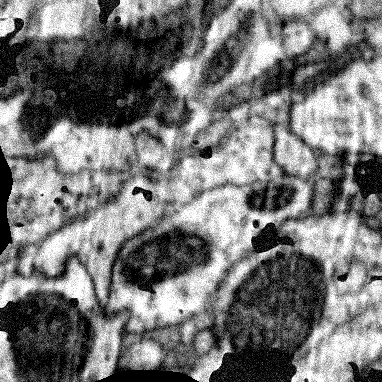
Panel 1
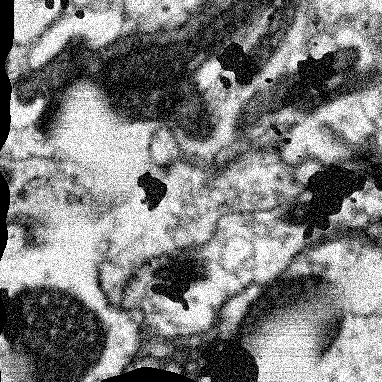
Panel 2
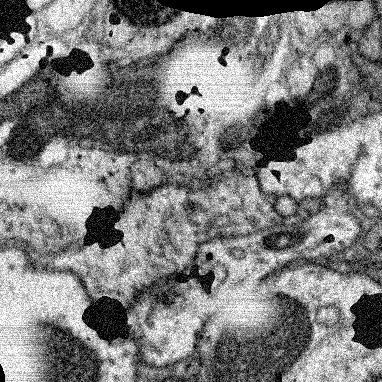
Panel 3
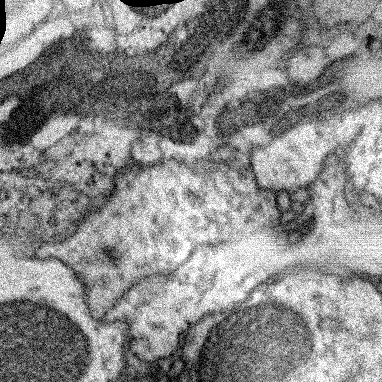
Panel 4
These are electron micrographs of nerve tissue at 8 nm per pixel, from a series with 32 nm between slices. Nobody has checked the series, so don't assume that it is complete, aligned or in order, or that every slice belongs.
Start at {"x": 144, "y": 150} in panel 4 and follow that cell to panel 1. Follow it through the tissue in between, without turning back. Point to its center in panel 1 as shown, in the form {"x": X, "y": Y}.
{"x": 149, "y": 151}

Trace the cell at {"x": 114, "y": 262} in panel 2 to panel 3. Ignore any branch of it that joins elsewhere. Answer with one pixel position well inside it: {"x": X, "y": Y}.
{"x": 157, "y": 238}

